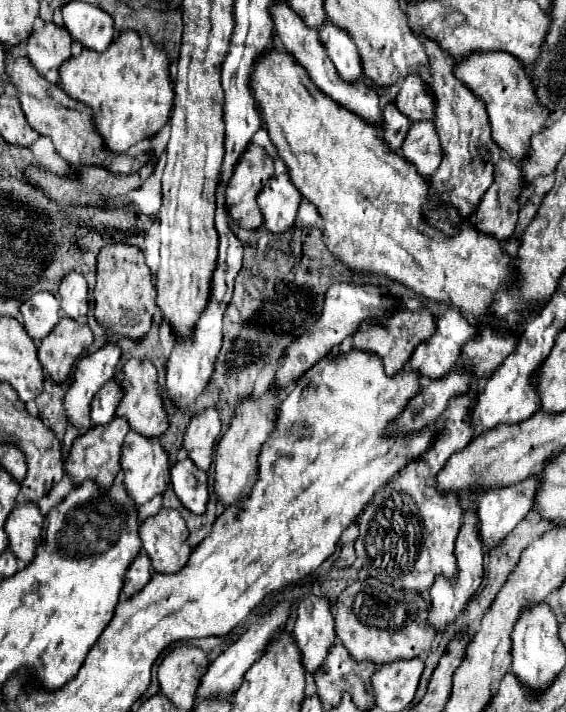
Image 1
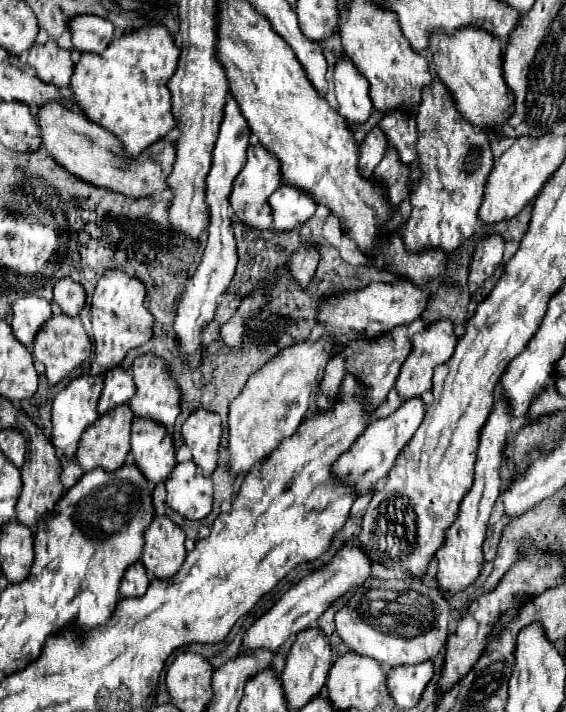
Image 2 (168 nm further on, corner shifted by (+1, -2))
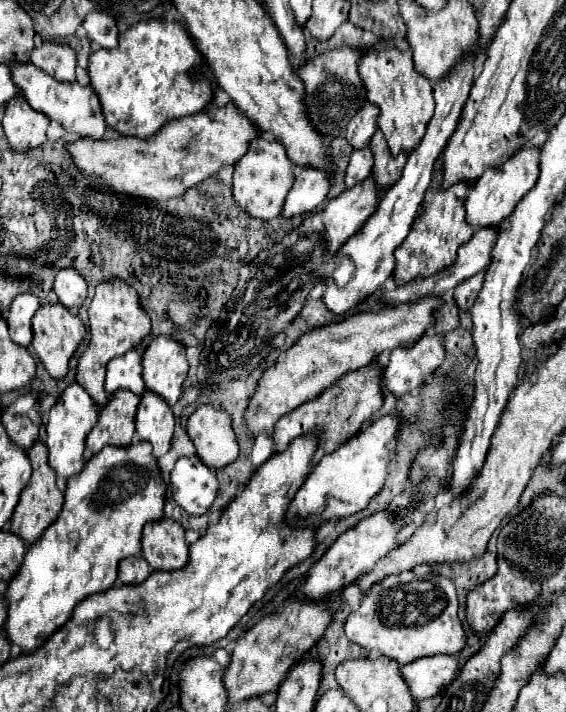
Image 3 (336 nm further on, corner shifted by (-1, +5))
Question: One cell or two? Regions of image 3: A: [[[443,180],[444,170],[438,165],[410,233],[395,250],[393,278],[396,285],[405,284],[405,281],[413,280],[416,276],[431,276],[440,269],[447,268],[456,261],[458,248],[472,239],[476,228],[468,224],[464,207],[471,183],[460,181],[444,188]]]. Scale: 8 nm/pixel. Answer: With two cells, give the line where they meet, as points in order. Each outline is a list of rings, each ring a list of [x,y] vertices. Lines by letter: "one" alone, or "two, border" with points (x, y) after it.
A: one

